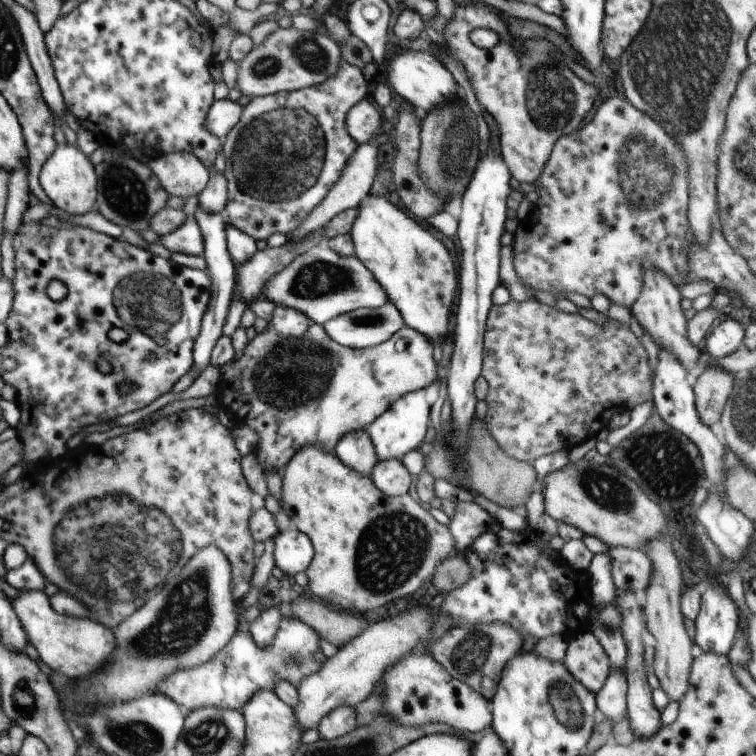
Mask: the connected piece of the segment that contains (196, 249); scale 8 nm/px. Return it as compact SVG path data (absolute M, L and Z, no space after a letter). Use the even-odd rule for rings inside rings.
M190 196L185 198L186 206L184 212L187 215L187 221L179 229L170 234L160 236L158 240L172 253L182 253L190 256L204 256L205 244L202 238L198 222L194 218L194 212L199 206L199 198Z

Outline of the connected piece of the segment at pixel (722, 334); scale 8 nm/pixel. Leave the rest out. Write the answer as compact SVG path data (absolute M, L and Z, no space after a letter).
M724 317L713 326L705 339L705 356L720 359L734 353L742 345L744 332L736 320Z

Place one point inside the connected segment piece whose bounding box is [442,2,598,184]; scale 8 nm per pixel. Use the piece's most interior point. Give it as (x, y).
(518, 83)

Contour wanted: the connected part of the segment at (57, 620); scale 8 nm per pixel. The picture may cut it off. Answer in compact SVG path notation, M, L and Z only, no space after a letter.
M19 592L18 598L12 599L12 608L19 615L32 646L38 650L40 660L70 679L92 674L98 668L102 670L110 658L110 652L114 650L114 634L110 628L92 622L92 618L60 614L44 592Z

